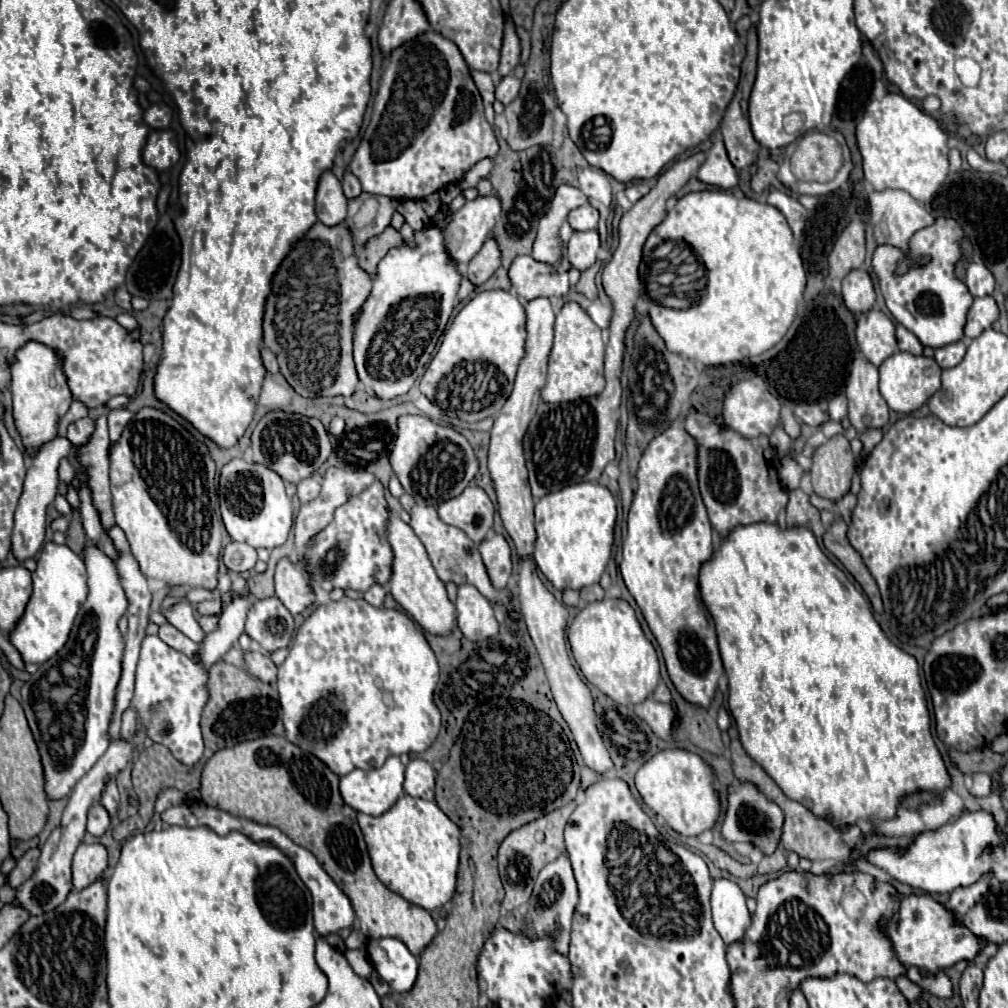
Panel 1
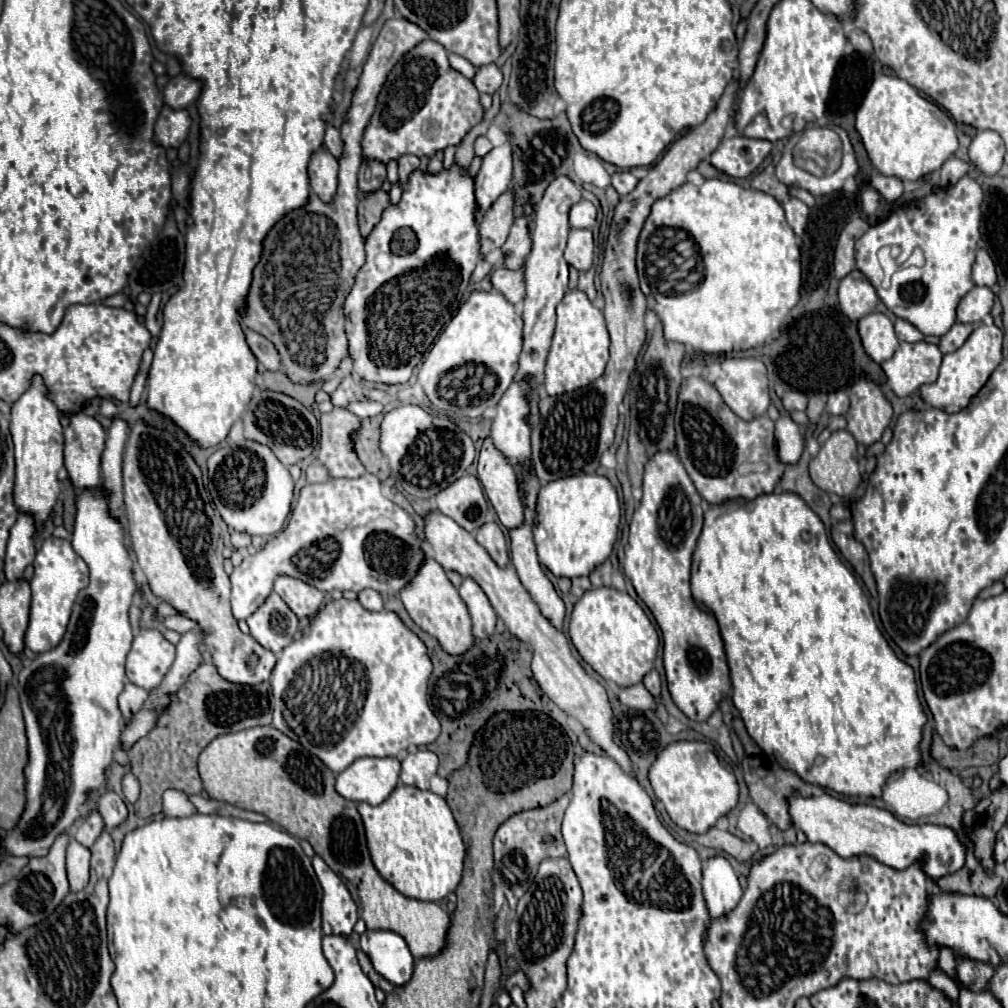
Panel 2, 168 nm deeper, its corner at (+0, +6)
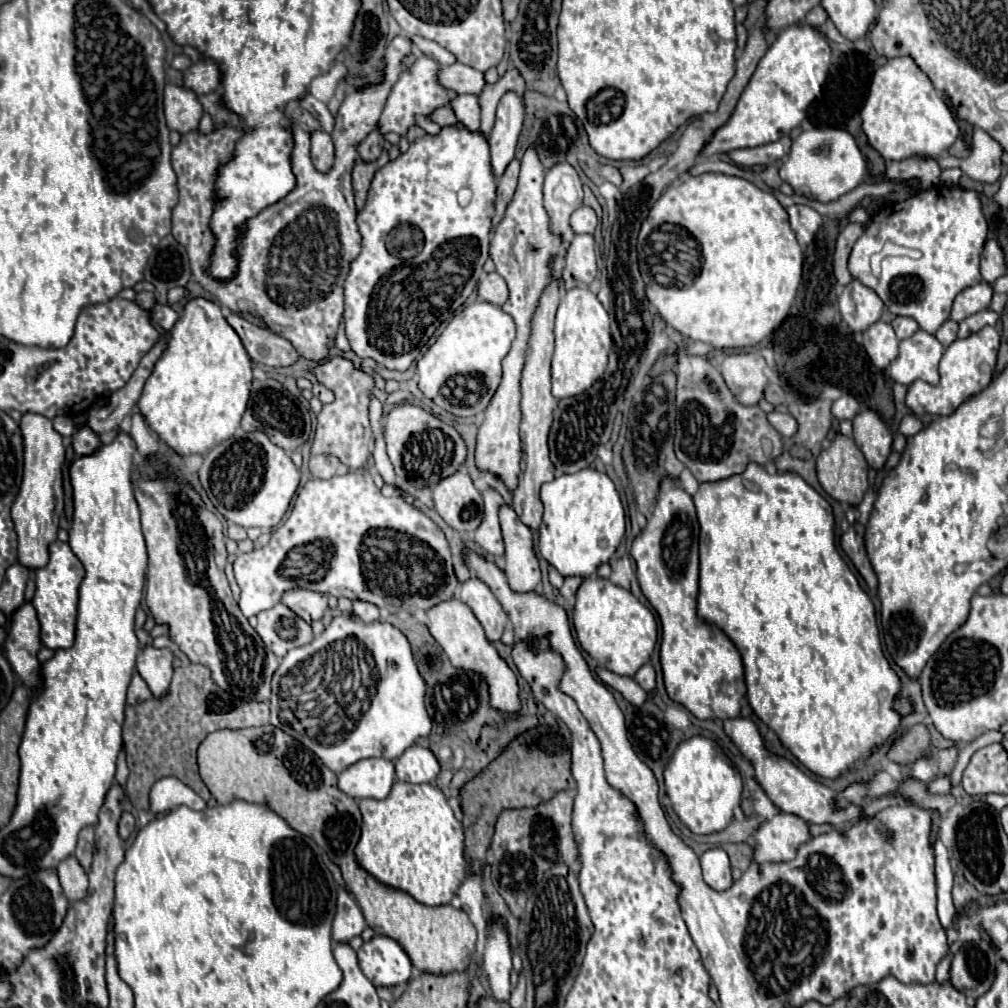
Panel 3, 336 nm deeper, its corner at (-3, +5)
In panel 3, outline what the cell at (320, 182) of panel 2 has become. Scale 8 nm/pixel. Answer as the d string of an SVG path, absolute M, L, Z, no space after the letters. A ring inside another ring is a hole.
M325 130L311 132L311 160L319 172L327 172L333 166L335 160L333 140L331 134L327 134Z

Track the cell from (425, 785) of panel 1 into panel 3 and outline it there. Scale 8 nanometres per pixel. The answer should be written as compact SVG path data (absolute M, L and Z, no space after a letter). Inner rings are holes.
M411 746L395 760L395 776L401 782L427 784L439 774L439 762L429 748Z

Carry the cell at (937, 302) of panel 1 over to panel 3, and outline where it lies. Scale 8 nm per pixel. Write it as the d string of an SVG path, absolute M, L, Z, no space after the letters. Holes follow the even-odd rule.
M939 184L879 210L851 250L849 272L855 280L877 292L895 316L911 316L917 320L921 330L935 334L937 328L949 320L953 298L961 290L983 282L979 274L979 256L985 240L987 222L981 212L979 192ZM887 240L915 248L923 256L919 260L889 256L881 262L881 274L873 276L869 258L875 256L875 250L881 250Z

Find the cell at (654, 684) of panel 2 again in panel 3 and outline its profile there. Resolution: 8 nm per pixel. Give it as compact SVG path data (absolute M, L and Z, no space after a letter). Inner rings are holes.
M643 664L643 666L637 670L637 674L633 676L633 680L635 680L643 690L651 692L651 690L655 688L655 670L653 670L653 666L651 666L651 664Z

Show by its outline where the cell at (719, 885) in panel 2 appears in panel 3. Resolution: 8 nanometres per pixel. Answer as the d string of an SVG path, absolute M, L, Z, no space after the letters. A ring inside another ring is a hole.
M723 848L707 850L701 854L699 860L701 860L703 878L711 888L725 890L727 886L731 886L731 882L733 882L731 866L729 866L729 858L727 858Z

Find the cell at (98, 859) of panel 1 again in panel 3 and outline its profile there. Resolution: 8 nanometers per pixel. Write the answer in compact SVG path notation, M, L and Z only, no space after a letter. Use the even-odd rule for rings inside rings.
M75 856L65 858L57 866L57 876L59 876L61 888L63 888L69 902L79 902L87 896L87 884L89 884L87 874L79 866L79 862L75 862Z

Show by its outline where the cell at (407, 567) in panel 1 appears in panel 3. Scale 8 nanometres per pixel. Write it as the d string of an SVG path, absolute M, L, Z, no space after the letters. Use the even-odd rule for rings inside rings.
M453 598L451 602L441 602L439 606L433 606L427 610L429 618L429 632L437 640L437 644L445 650L451 664L455 668L477 672L489 686L489 706L493 710L499 710L503 714L519 714L521 700L519 700L519 686L515 672L507 666L507 662L499 656L495 646L485 638L483 626L475 618L469 606L465 606L461 600Z

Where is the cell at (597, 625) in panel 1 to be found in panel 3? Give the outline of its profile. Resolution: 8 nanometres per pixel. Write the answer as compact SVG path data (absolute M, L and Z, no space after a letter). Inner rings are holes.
M583 578L577 590L573 624L583 650L607 670L619 676L633 676L643 666L657 642L657 622L629 590L613 584L607 578Z

